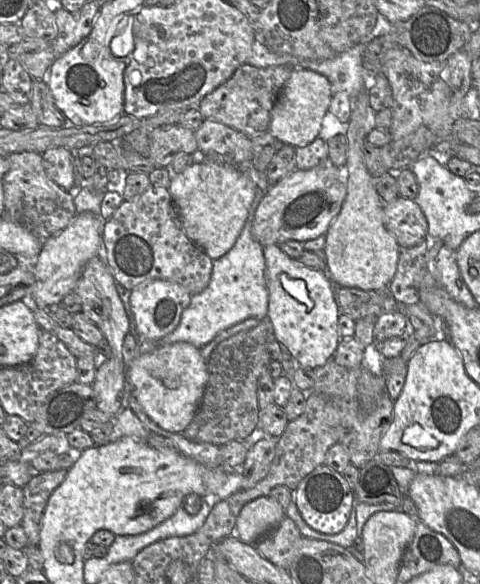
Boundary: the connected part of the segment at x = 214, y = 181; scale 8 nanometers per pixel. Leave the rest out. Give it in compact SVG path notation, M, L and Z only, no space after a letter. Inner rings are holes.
M201 161L191 162L183 172L172 176L168 190L185 234L214 261L225 255L235 244L247 219L256 187L253 179L236 166L224 162Z

